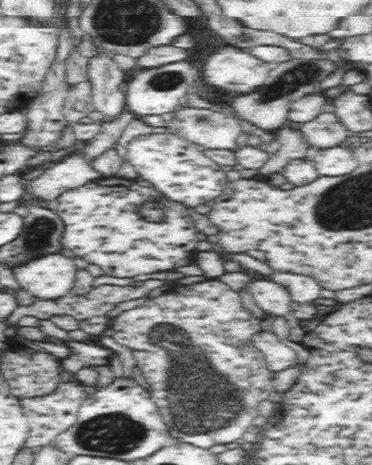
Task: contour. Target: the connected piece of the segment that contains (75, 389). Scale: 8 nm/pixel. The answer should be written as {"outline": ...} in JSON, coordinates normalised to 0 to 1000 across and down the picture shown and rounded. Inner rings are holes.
{"outline":[[[210,817],[196,822],[169,822],[142,845],[121,849],[121,854],[89,854],[83,858],[54,860],[56,871],[65,873],[65,888],[78,899],[78,940],[73,942],[70,966],[89,966],[89,961],[118,961],[148,944],[148,938],[161,938],[183,918],[191,918],[204,903],[212,884],[212,869],[223,862],[239,845],[228,843],[223,826]]]}

